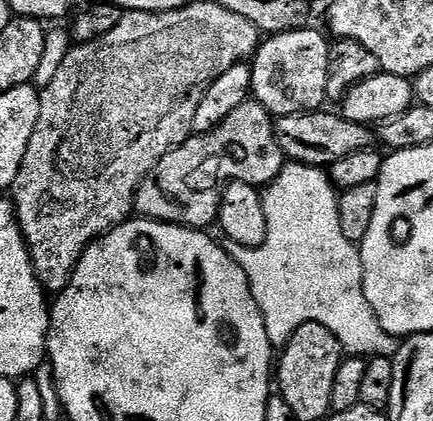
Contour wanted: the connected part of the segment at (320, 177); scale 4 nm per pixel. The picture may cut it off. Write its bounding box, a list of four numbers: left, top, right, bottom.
[223,163,398,356]

